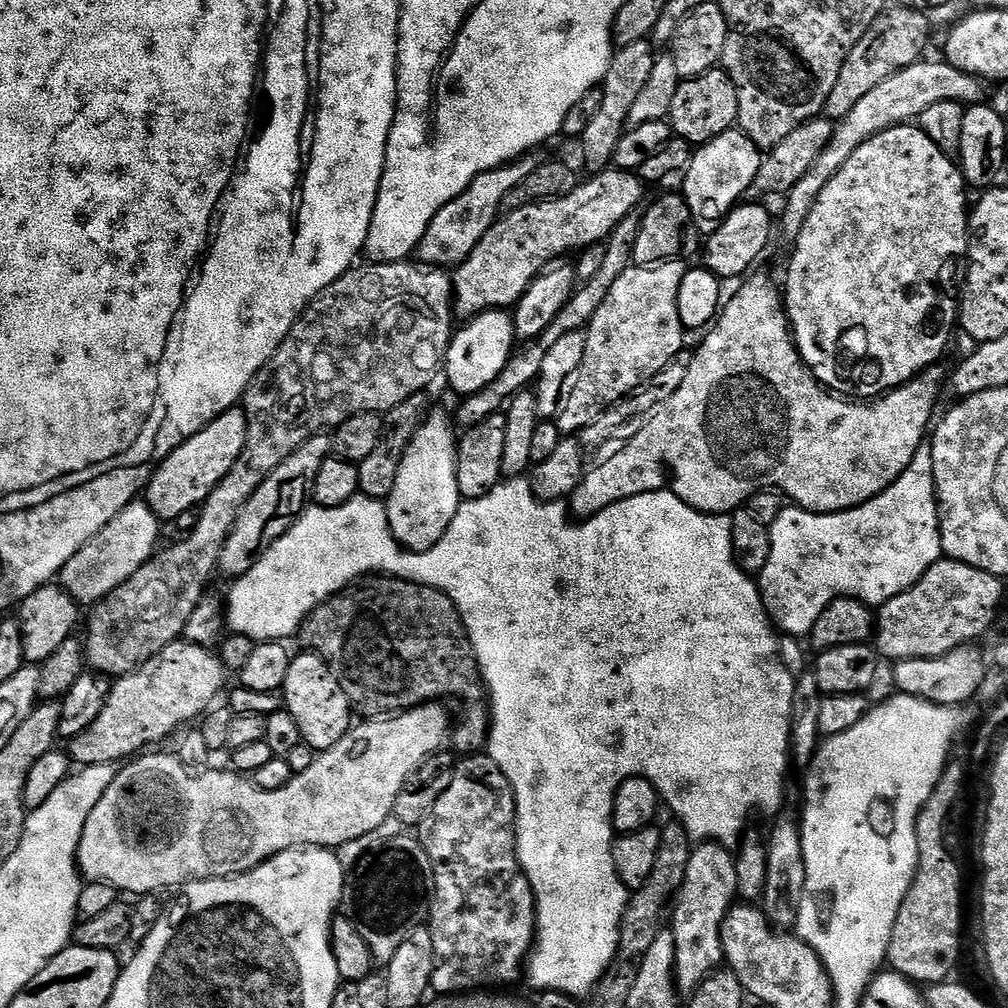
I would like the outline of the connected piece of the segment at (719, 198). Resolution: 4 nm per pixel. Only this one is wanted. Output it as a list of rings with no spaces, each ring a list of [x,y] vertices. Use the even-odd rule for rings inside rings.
[[[739,130],[724,132],[708,144],[699,145],[683,173],[682,195],[697,221],[715,225],[748,196],[748,188],[760,169],[761,149]]]

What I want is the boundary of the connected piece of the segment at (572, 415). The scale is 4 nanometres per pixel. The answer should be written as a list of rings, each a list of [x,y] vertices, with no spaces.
[[[683,259],[653,268],[629,266],[614,282],[606,302],[586,329],[586,354],[567,389],[554,423],[560,434],[577,434],[599,414],[648,384],[684,348],[686,330],[678,318],[678,286],[686,271]]]

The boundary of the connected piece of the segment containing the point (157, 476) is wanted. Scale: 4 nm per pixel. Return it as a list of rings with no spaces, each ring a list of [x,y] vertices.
[[[243,407],[231,408],[214,422],[210,422],[198,434],[194,434],[182,446],[173,450],[158,465],[148,482],[146,503],[161,522],[175,522],[178,514],[186,510],[200,508],[204,499],[215,490],[218,482],[230,474],[234,462],[242,454],[248,437],[248,419]]]

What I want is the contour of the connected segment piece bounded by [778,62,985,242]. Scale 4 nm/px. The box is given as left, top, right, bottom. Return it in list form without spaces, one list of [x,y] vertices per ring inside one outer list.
[[[939,62],[940,64],[911,64],[906,70],[886,78],[886,82],[878,82],[866,98],[850,110],[843,120],[835,125],[832,140],[818,154],[814,166],[786,194],[788,200],[784,204],[784,213],[778,216],[778,232],[788,239],[788,242],[794,242],[800,237],[802,226],[806,226],[806,218],[810,218],[810,210],[814,210],[814,202],[818,202],[818,194],[838,174],[838,170],[854,154],[858,146],[862,146],[864,141],[876,136],[880,132],[885,132],[887,128],[907,125],[915,121],[926,110],[926,106],[934,106],[937,102],[958,102],[965,106],[979,104],[985,99],[984,88],[979,76],[968,76],[964,72],[958,71],[953,64]]]

